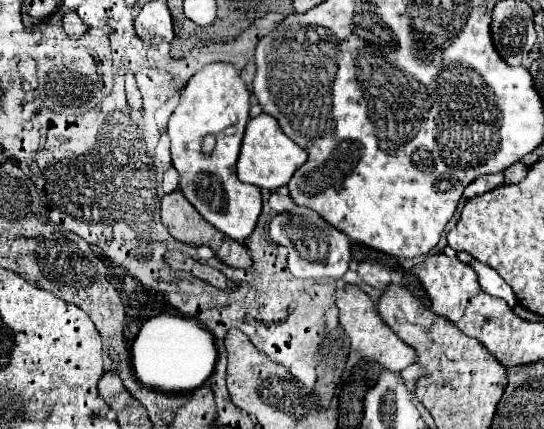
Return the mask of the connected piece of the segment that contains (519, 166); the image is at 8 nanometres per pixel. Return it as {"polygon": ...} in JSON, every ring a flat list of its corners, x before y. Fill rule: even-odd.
{"polygon":[[520,161,520,163,514,163,512,167,508,167,508,169,504,171,506,183,520,183,526,173,528,173,528,165,524,165,522,161]]}

